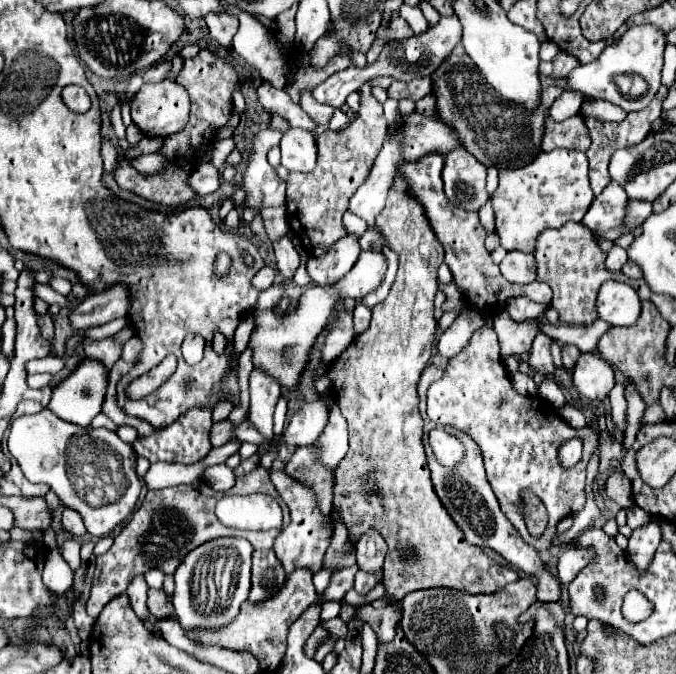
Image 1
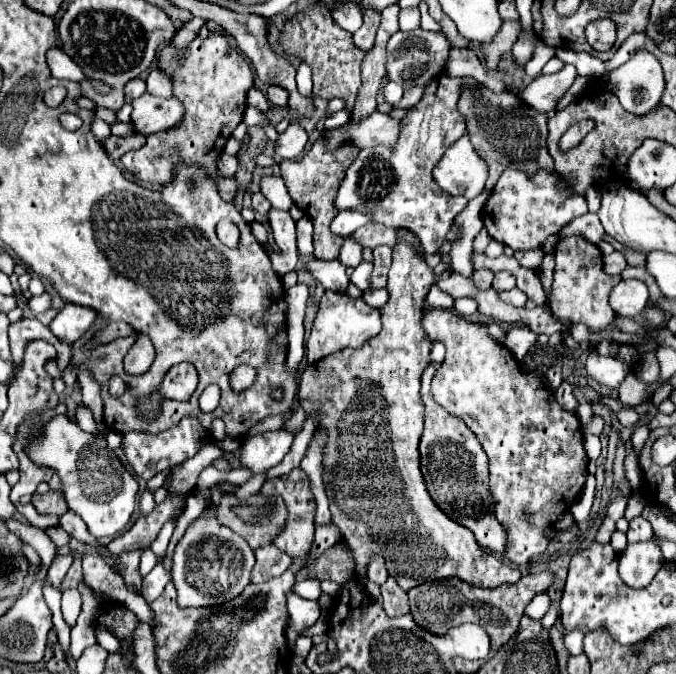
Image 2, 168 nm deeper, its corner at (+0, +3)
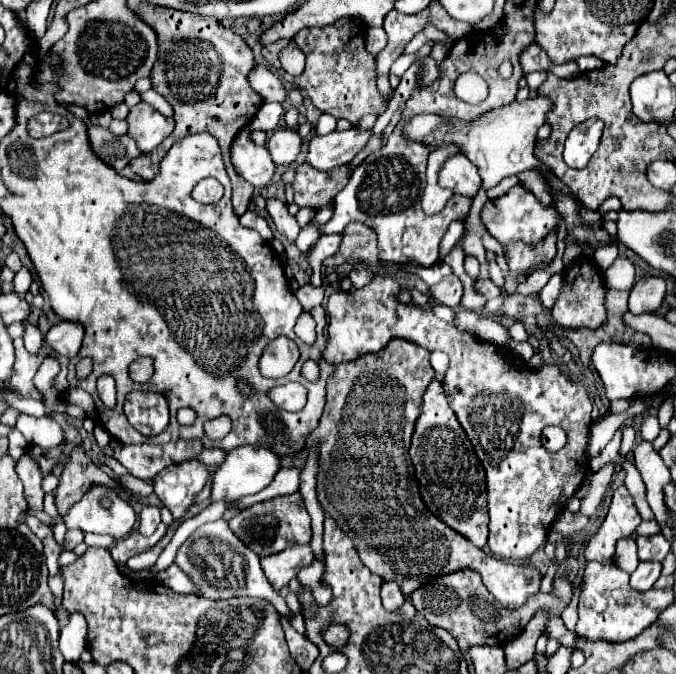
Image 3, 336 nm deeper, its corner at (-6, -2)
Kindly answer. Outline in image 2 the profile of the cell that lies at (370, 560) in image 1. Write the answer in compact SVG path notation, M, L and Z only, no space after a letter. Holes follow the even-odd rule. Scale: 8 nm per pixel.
M373 553L369 565L367 565L367 577L369 581L383 585L387 579L387 567L385 567L385 559L379 553Z

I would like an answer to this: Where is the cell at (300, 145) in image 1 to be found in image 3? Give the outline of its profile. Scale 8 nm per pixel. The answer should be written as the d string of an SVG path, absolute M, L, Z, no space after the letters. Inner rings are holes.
M277 128L267 140L267 150L277 166L289 166L301 150L301 136L293 128Z

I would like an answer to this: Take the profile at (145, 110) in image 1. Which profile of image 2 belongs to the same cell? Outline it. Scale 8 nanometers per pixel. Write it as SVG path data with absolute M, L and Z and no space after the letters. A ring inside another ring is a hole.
M145 93L131 101L133 113L131 123L137 133L151 135L157 131L167 131L185 117L185 105L177 97L155 97L151 93Z

